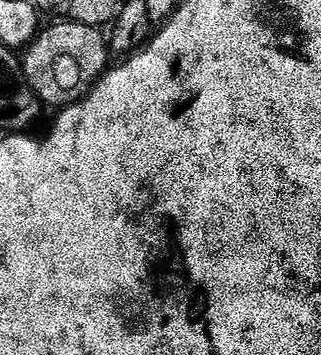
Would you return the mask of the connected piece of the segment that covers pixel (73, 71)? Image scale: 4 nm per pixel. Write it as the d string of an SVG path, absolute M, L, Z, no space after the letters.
M72 20L64 21L54 26L46 25L25 47L20 59L26 82L46 107L64 108L79 101L111 66L109 43L98 27Z

